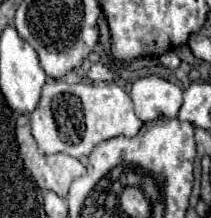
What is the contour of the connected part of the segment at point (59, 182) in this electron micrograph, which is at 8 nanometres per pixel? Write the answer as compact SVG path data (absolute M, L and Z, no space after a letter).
M20 116L16 120L16 140L20 146L24 166L30 170L38 188L52 190L58 196L66 198L72 180L84 174L86 170L84 164L68 154L54 154L54 156L42 154L36 146L36 140L30 134L28 116Z

